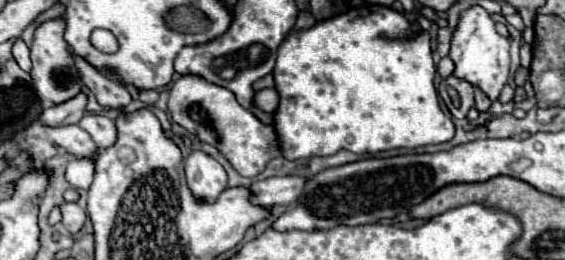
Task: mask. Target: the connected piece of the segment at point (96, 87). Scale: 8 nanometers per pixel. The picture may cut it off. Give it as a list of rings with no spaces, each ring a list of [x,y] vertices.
[[[74,51],[72,53],[72,59],[74,59],[74,65],[80,73],[80,79],[82,83],[96,95],[98,103],[102,107],[110,107],[110,109],[124,109],[126,105],[132,103],[132,97],[130,93],[120,85],[120,83],[114,83],[110,81],[108,77],[104,77],[98,69],[94,69],[84,57],[76,55]]]

